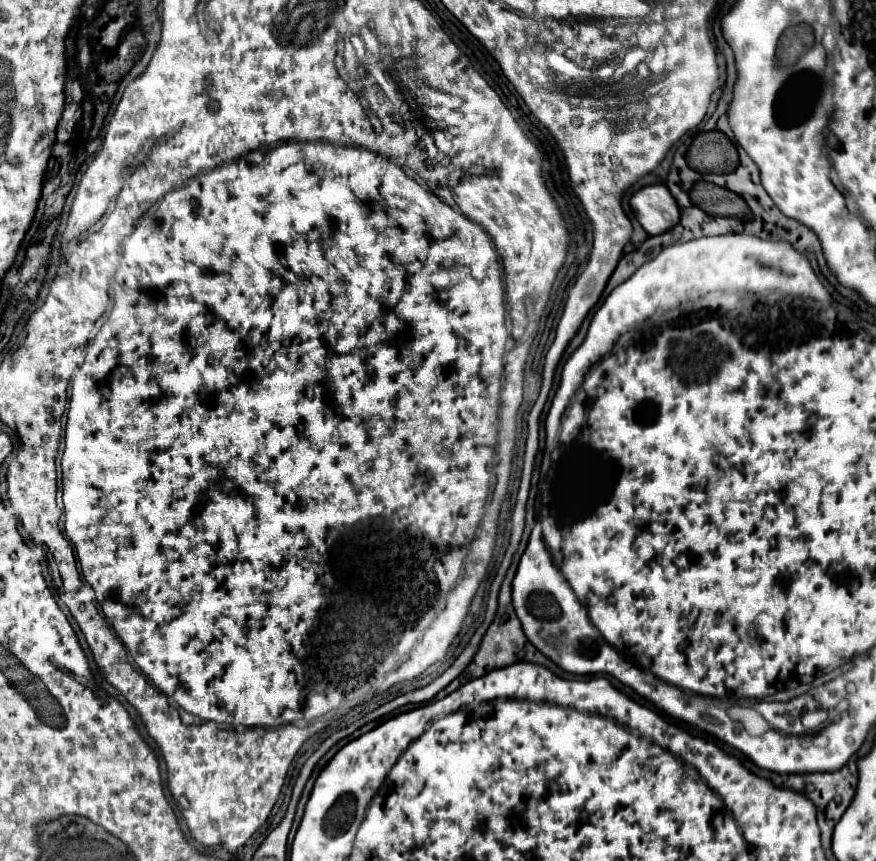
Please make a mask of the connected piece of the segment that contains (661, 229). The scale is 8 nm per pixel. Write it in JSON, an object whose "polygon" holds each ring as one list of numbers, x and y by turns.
{"polygon":[[661,183,639,189,629,203,649,235,661,235,679,223,679,207,669,189]]}

